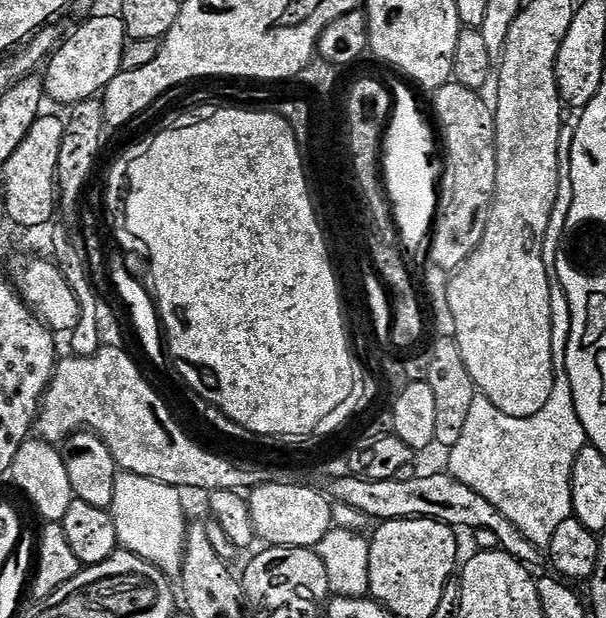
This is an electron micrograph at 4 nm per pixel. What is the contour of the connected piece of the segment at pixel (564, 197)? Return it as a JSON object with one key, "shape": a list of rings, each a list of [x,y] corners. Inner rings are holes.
{"shape":[[[564,126],[559,131],[559,145],[557,146],[557,202],[553,206],[553,214],[549,218],[549,230],[545,230],[545,246],[543,257],[545,258],[545,275],[549,277],[549,310],[553,314],[553,366],[555,367],[555,385],[549,402],[537,413],[529,418],[513,418],[509,414],[501,414],[489,398],[476,394],[473,398],[473,407],[465,421],[465,431],[457,446],[449,450],[451,456],[447,460],[446,467],[450,475],[460,480],[465,486],[477,490],[485,502],[493,502],[509,522],[513,524],[540,550],[550,549],[553,542],[553,534],[557,534],[557,526],[561,522],[572,519],[571,507],[571,475],[573,474],[574,460],[580,454],[583,447],[589,444],[587,432],[581,426],[581,418],[575,409],[573,402],[573,390],[567,373],[567,343],[569,342],[569,328],[571,326],[571,311],[569,310],[569,298],[565,298],[565,290],[559,281],[557,266],[559,259],[555,257],[555,251],[559,249],[561,234],[565,230],[565,218],[569,218],[569,210],[573,206],[573,178],[571,177],[571,151],[573,150],[574,127]]]}

